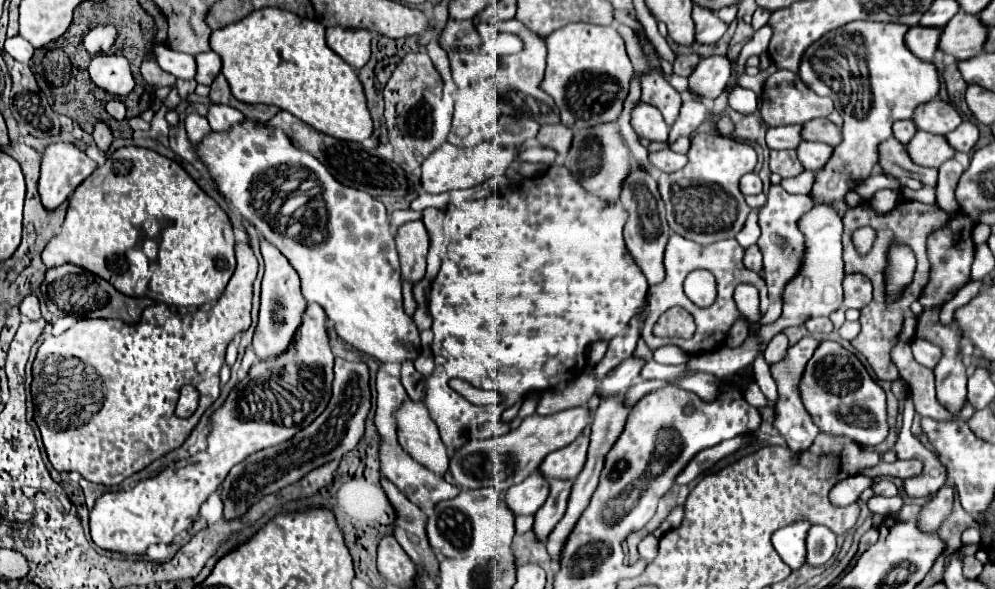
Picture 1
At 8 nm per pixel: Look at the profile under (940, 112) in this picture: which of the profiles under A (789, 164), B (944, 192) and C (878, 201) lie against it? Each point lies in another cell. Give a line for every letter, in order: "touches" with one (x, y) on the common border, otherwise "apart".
A: apart
B: apart
C: apart

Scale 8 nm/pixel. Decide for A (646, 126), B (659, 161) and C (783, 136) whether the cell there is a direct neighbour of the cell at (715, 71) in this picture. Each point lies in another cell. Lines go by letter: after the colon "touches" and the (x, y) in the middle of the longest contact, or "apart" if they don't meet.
A: apart
B: apart
C: apart

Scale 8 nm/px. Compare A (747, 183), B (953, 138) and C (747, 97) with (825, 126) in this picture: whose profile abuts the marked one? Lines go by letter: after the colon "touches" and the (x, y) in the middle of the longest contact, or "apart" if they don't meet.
A: apart
B: apart
C: apart

